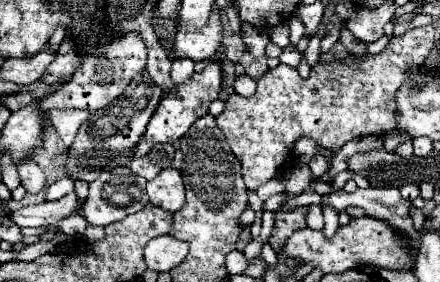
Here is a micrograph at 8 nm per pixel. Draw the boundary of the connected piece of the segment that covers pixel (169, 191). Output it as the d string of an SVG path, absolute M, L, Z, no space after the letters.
M174 168L162 170L154 180L146 184L146 192L150 196L150 204L176 212L184 206L184 184L182 176Z

